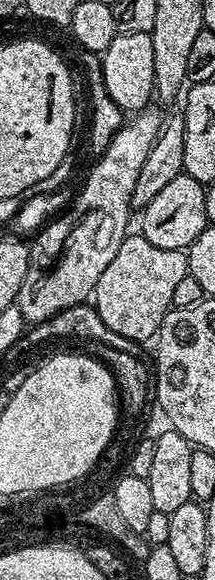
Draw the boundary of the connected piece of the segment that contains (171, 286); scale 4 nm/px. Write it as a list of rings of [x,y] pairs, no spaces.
[[[128,235],[120,243],[120,251],[108,263],[100,283],[96,283],[92,304],[100,319],[119,335],[142,343],[157,334],[164,315],[172,308],[172,295],[180,279],[188,275],[188,259],[180,249],[165,249],[148,243],[141,235]]]

